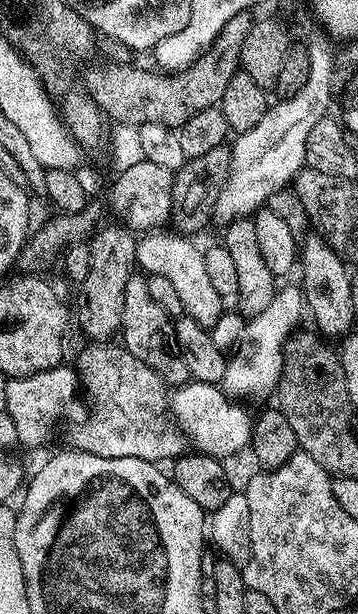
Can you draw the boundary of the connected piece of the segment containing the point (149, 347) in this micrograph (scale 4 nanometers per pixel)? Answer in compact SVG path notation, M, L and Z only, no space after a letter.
M133 273L126 282L119 333L124 348L129 350L134 358L138 358L140 362L145 362L146 366L150 366L151 369L163 377L165 383L179 386L191 379L186 364L182 362L179 353L175 352L175 321L152 298L148 279L141 273Z

